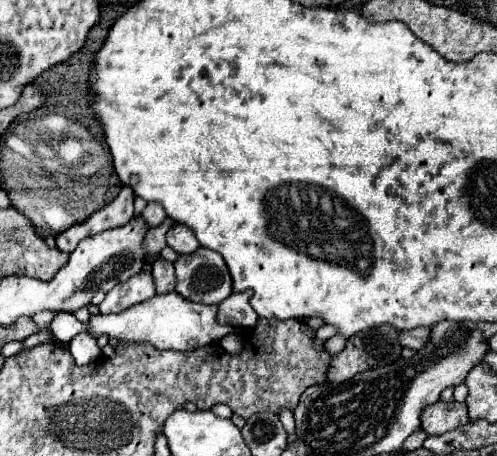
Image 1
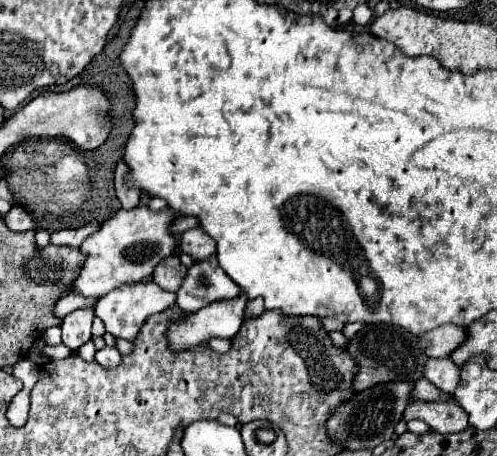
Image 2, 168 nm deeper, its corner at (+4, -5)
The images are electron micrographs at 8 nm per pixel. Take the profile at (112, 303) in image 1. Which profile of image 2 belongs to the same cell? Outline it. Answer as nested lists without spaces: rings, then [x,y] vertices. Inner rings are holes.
[[[140,281],[140,283],[132,283],[132,285],[124,285],[120,289],[110,291],[108,295],[100,297],[96,303],[96,315],[104,321],[104,327],[108,333],[112,333],[116,339],[126,339],[126,341],[134,341],[136,335],[140,333],[144,321],[152,315],[152,313],[160,313],[164,309],[168,309],[170,305],[174,305],[176,297],[174,293],[168,293],[164,289],[160,289],[154,281]]]

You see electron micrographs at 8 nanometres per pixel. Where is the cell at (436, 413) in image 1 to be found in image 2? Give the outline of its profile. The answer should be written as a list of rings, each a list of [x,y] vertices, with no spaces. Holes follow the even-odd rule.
[[[454,399],[448,401],[414,401],[406,407],[404,419],[422,419],[438,433],[458,433],[468,427],[468,415]]]

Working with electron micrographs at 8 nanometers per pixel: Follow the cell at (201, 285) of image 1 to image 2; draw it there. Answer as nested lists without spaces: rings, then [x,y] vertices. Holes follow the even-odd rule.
[[[208,257],[206,261],[196,261],[176,293],[176,305],[184,311],[198,311],[204,305],[214,301],[234,299],[240,295],[240,287],[220,269],[216,257]]]

